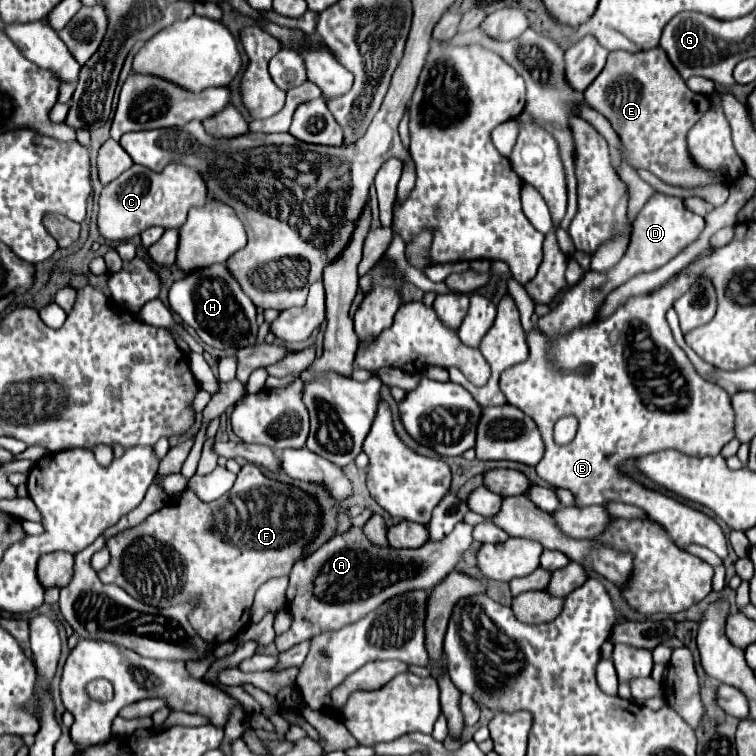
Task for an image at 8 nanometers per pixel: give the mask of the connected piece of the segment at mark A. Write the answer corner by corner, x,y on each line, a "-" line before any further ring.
459,522
459,524
453,528
453,532
447,534
443,540
439,540
439,542
429,542
429,544
425,544
425,546
421,546
421,548
415,548
415,550
405,550
405,548
397,550
397,548
391,548
391,546
377,546
377,544
371,544
371,540
367,540
365,532
363,532
361,528
355,528
355,526
349,528
349,530
343,532
343,534
333,536
333,538
331,538
329,542
325,542
321,548
317,548
315,552
311,552
311,556
299,560
299,564
295,564
293,570
291,570
291,576
289,576
289,588
287,588
287,610
291,612
293,622
291,622
291,627
286,633
275,638
277,652
287,652
289,648
293,648
293,646
301,644
301,642
305,642
305,640
309,640
313,634
319,634
319,632
325,632
325,630
339,630
339,628
343,628
345,624
357,622
361,616
373,612
377,606
381,606
385,600
389,600
389,598
393,598
393,596
397,596
397,594
403,594
403,592
409,592
409,590
417,590
417,588
421,588
421,590
429,590
429,592
431,592
437,584
441,584
441,582
449,576
449,572
455,570
455,566
459,564
459,560
463,558
463,554
471,548
471,544
473,544
473,536
471,536
471,532
473,532
473,526
471,526
471,524

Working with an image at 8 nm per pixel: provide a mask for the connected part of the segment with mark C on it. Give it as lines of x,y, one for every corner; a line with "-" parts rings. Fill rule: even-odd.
133,164
127,172
107,184
99,198
99,232
107,240
129,240
151,226
179,228
187,220
191,206
201,206
207,200
207,186
199,170
185,164
167,164
161,172

